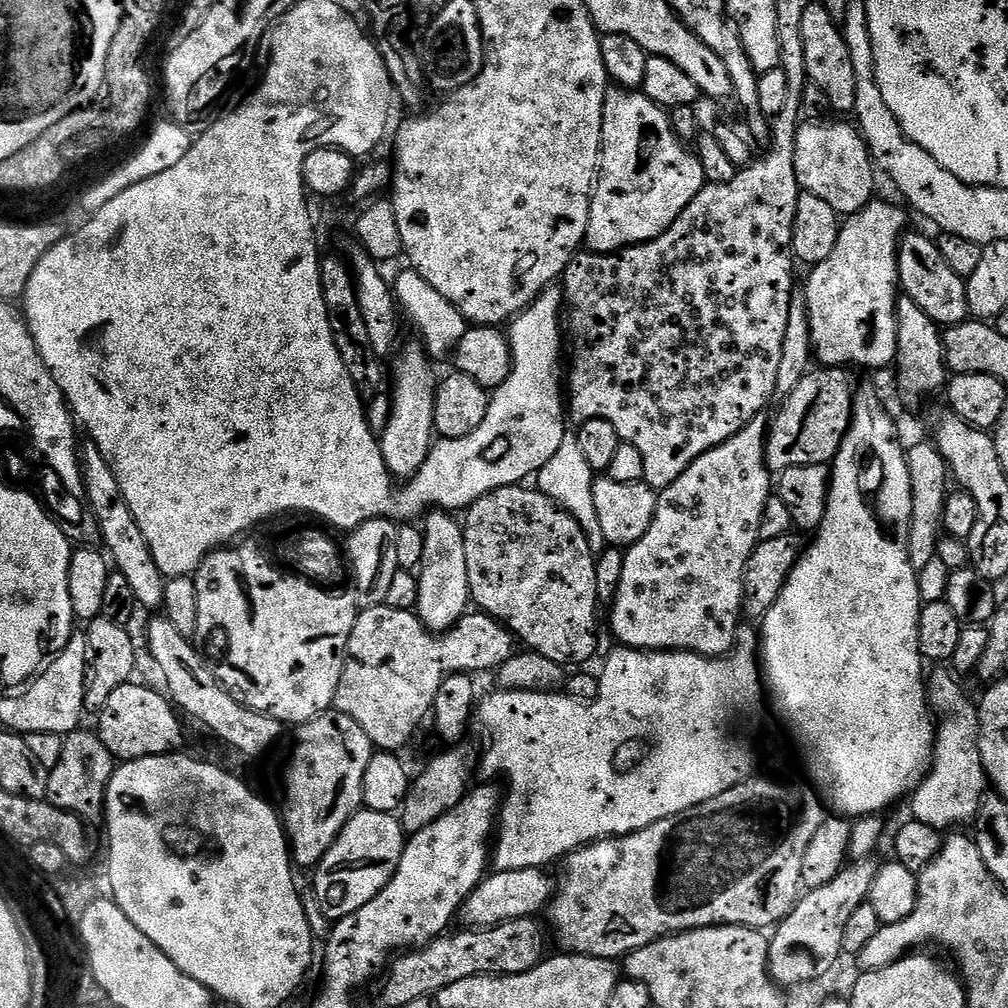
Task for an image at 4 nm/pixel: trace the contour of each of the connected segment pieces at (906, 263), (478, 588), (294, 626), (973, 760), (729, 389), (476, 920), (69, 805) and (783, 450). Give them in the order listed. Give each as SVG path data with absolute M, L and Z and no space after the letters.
M905 235L900 241L900 271L899 287L903 295L909 296L929 315L929 318L939 326L962 324L969 319L968 285L965 277L954 274L950 270L946 258L938 250L936 240L927 240L924 236Z
M513 486L510 488L499 488L493 492L486 493L478 498L463 513L462 525L464 530L464 541L466 542L466 574L470 578L471 603L481 612L503 622L508 631L512 633L517 641L524 643L523 647L530 652L538 653L542 658L550 658L550 662L561 666L576 664L572 666L584 666L588 659L596 652L596 607L601 603L598 598L598 582L596 581L596 558L597 553L592 551L592 543L588 540L588 533L582 530L581 524L572 515L560 507L557 501L552 500L542 491L535 487Z
M224 546L219 550L208 553L208 556L194 573L196 589L198 590L198 630L194 637L195 643L200 649L200 655L208 661L214 669L216 679L247 708L253 708L256 712L266 714L270 718L279 720L281 725L299 726L321 716L329 711L336 703L336 691L338 682L344 673L344 662L350 642L350 634L354 630L354 622L358 615L358 601L355 591L340 592L344 590L327 590L321 585L313 584L311 580L291 571L283 572L268 556L263 556L256 548L232 548L236 546Z
M946 664L935 665L926 678L925 695L929 709L942 714L937 725L937 740L933 745L933 760L927 774L913 791L911 817L935 828L971 823L980 809L988 784L981 758L980 713L977 705L968 700L955 671Z
M777 131L764 157L753 159L747 168L739 169L736 177L725 184L705 183L704 189L682 210L680 217L658 238L646 244L631 244L619 252L581 250L572 257L562 277L566 317L566 340L572 343L572 365L566 368L566 404L576 422L602 418L618 430L621 441L642 453L646 466L643 483L663 490L671 486L699 456L714 450L722 442L734 438L777 395L778 366L782 366L782 342L786 339L786 318L790 318L790 302L794 285L792 275L798 269L792 254L794 214L802 191L794 170L795 131Z
M523 868L505 872L496 870L485 875L480 885L465 898L464 906L458 913L459 919L464 919L469 929L495 928L507 920L527 920L543 913L551 905L558 887L557 881L553 877L551 880L548 874L542 868Z
M77 730L64 737L62 758L58 758L58 766L54 766L48 774L49 804L62 810L72 812L85 822L99 821L104 814L104 803L108 797L108 783L118 767L115 756L106 750L99 735L95 731Z
M817 367L798 382L798 386L783 401L776 420L771 421L768 438L764 441L764 457L768 471L773 474L785 472L790 466L811 464L831 465L848 433L852 421L854 383L843 367Z

